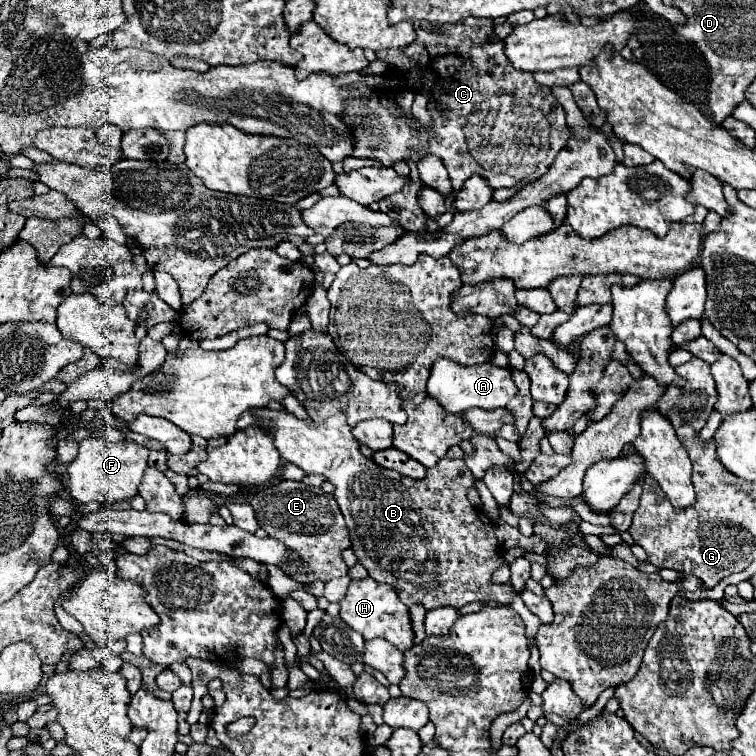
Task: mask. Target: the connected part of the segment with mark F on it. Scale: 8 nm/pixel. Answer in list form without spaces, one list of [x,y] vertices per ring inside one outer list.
[[[105,426],[101,431],[105,437],[89,437],[79,443],[79,453],[73,463],[67,465],[65,487],[73,501],[77,503],[117,503],[127,501],[137,495],[137,487],[147,469],[147,447],[133,441],[125,441],[124,433],[116,428]]]

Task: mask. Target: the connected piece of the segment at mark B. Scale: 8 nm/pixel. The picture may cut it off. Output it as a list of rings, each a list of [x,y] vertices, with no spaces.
[[[267,407],[251,409],[253,417],[257,419],[259,427],[265,433],[271,433],[273,445],[279,455],[301,467],[305,473],[325,475],[327,481],[335,485],[335,497],[339,509],[347,521],[347,529],[351,535],[351,549],[357,555],[359,563],[369,571],[377,583],[389,583],[399,593],[399,599],[411,607],[413,603],[425,605],[425,609],[437,609],[445,605],[463,607],[471,601],[487,601],[487,603],[511,603],[511,595],[515,593],[513,587],[507,585],[493,585],[491,575],[501,565],[503,557],[499,555],[499,543],[495,539],[495,529],[489,525],[489,517],[477,507],[467,501],[467,489],[473,487],[475,477],[463,463],[463,449],[455,445],[437,461],[435,467],[427,471],[427,477],[415,481],[411,477],[399,475],[397,471],[385,471],[383,467],[375,465],[373,459],[367,459],[359,451],[359,443],[353,441],[351,427],[347,425],[345,415],[333,415],[323,423],[315,421],[301,421],[293,413],[287,411],[273,411]]]

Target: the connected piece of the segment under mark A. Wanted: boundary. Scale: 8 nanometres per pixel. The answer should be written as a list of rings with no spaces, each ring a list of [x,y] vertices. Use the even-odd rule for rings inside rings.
[[[439,357],[433,367],[431,367],[431,377],[427,381],[427,395],[437,399],[441,407],[447,413],[461,413],[471,407],[483,407],[483,409],[499,409],[505,407],[513,395],[517,393],[517,387],[513,383],[511,371],[505,367],[497,367],[491,363],[481,363],[481,365],[459,365],[451,359]]]

